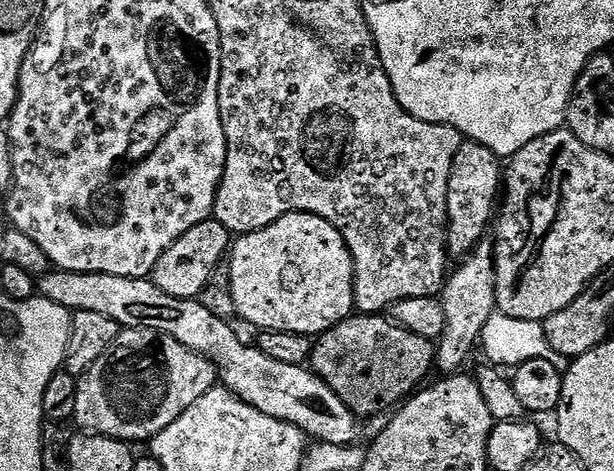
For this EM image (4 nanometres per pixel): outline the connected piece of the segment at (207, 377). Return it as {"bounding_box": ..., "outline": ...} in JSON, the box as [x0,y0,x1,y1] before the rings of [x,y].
{"bounding_box":[76,327,217,441],"outline":[[[137,327],[120,330],[113,345],[77,380],[76,428],[124,441],[150,441],[216,386],[217,372],[206,355],[189,350],[165,333]]]}

